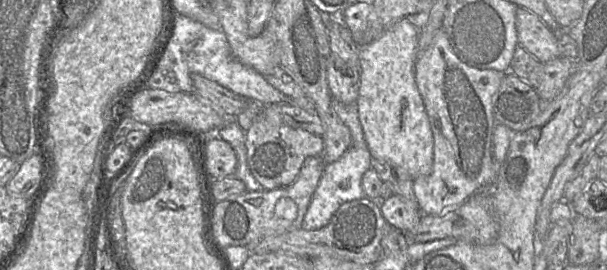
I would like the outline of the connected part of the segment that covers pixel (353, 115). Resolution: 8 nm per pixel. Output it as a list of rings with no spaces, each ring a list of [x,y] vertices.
[[[333,99],[333,106],[338,117],[351,133],[352,145],[340,159],[325,165],[303,220],[302,228],[306,230],[317,230],[326,226],[342,204],[365,197],[362,177],[367,170],[371,169],[373,158],[365,141],[356,105],[346,105]]]

